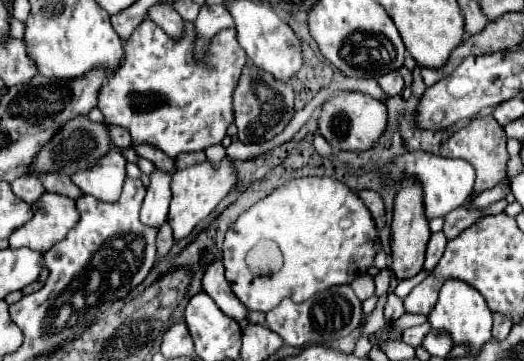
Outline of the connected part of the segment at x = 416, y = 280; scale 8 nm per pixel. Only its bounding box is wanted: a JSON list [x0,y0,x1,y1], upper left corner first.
[394,269,430,299]

